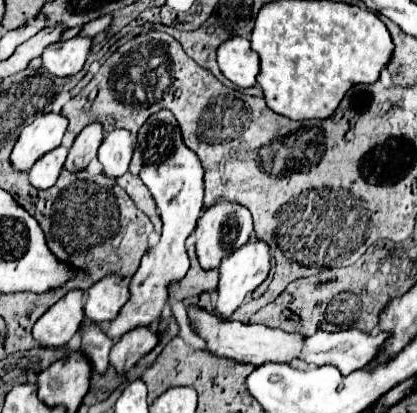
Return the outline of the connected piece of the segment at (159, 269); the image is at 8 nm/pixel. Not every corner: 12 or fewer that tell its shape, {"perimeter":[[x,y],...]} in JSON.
{"perimeter":[[171,112],[141,126],[139,178],[163,220],[109,338],[161,318],[189,270],[203,168]]}

